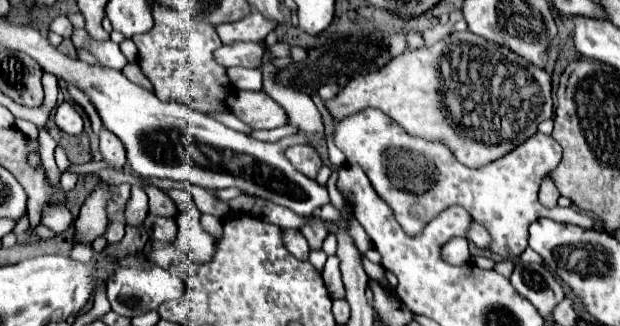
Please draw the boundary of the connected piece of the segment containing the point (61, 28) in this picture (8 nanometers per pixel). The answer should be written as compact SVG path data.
M58 16L58 18L50 24L50 30L56 32L56 34L60 34L62 38L70 38L72 32L74 32L74 26L72 26L72 22L70 22L66 16Z

